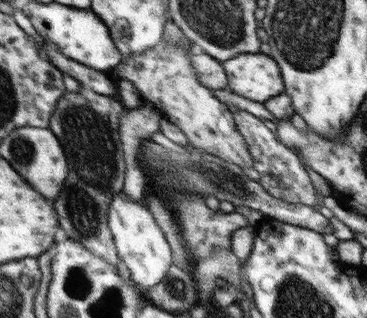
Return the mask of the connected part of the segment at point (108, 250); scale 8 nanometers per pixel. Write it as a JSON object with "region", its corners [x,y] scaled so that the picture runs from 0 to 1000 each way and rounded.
{"region":[[[232,274],[204,292],[180,289],[169,299],[169,324],[155,327],[136,371],[136,406],[180,481],[188,531],[169,582],[174,607],[153,626],[158,676],[169,676],[169,720],[185,748],[223,761],[256,799],[311,830],[322,862],[351,881],[357,865],[316,796],[316,758],[297,717],[300,635],[332,594],[343,550],[327,443],[327,368],[343,340],[324,308],[289,305]]]}

